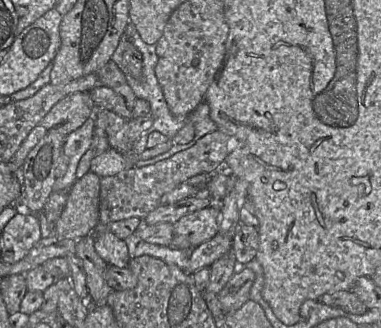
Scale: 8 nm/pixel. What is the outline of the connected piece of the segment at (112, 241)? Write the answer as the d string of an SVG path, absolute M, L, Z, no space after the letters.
M102 228L94 235L94 247L98 255L108 264L118 268L127 268L130 256L125 240L118 238L111 231Z

